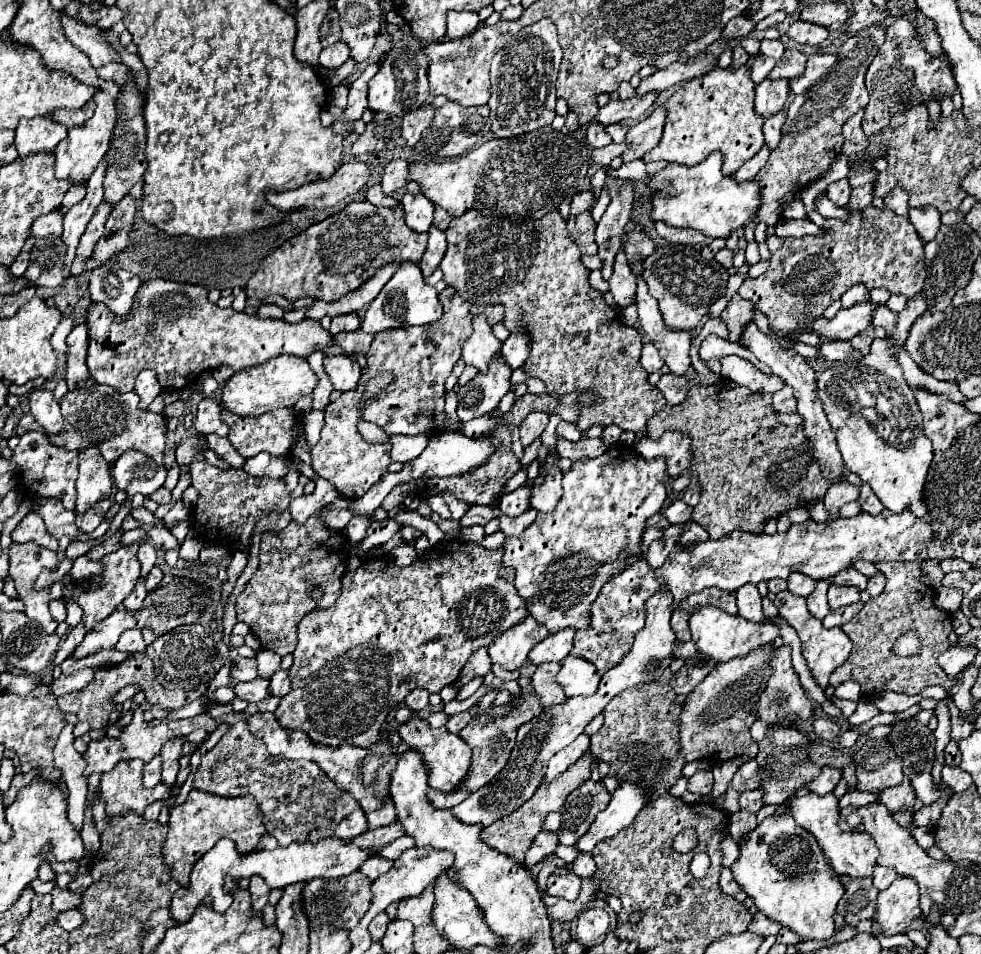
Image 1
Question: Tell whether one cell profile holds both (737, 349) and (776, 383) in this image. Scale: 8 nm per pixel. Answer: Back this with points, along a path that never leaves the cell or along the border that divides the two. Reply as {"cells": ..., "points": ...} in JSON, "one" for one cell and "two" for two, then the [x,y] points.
{"cells":"two","points":[[720,360],[725,358],[725,356],[739,356],[751,362],[760,372],[773,375]]}

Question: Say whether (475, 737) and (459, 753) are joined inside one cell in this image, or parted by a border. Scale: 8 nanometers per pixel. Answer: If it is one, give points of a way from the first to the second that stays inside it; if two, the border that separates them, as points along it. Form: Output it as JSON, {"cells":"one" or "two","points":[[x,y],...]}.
{"cells":"two","points":[[430,787],[438,788],[440,791],[448,793],[456,791],[460,787],[460,783],[464,781],[465,776],[468,775],[472,750],[459,735]]}

